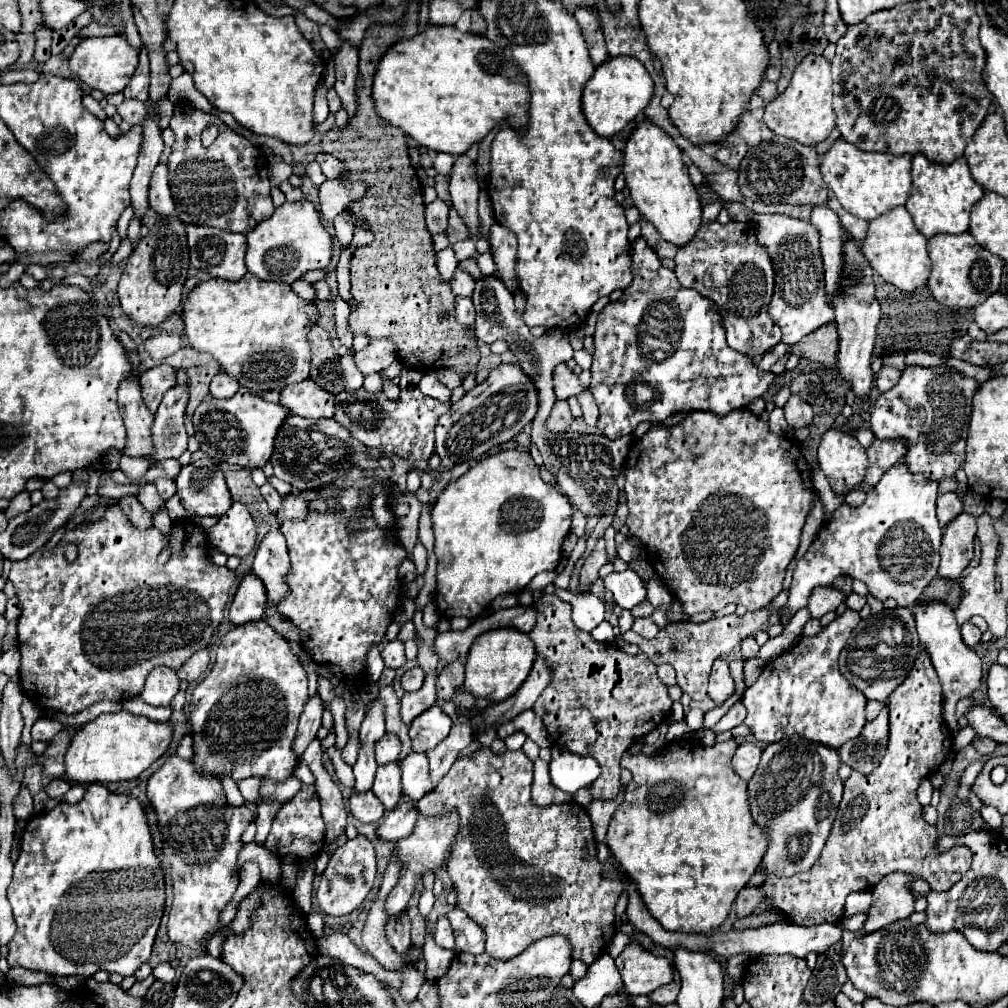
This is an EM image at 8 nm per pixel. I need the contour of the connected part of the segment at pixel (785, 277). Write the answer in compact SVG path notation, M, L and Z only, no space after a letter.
M754 214L752 220L758 228L758 242L772 254L776 270L776 286L768 314L782 328L782 342L792 346L834 320L834 308L824 298L824 270L818 252L818 232L810 222L784 214Z

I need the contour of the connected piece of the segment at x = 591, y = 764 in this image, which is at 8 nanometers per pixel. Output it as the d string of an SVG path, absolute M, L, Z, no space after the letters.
M552 750L550 780L554 788L574 794L578 788L586 788L600 776L600 766L590 756L576 756L568 750Z

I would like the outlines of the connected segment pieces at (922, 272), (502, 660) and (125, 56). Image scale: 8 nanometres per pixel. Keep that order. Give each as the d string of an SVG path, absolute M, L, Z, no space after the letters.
M904 206L892 208L890 212L878 216L878 220L870 222L868 234L862 242L862 252L870 266L890 284L900 290L912 292L926 284L930 274L930 258L926 250L926 236L922 236L912 222L912 216Z
M512 628L486 632L486 636L478 636L478 640L474 640L474 648L470 648L470 656L466 660L464 690L474 698L488 700L490 704L508 700L518 692L522 682L530 674L534 660L536 650L528 634L520 634Z
M102 36L102 38L86 38L82 40L74 54L68 58L68 68L76 80L84 86L102 90L104 94L122 92L132 78L138 64L138 52L122 38L122 36Z

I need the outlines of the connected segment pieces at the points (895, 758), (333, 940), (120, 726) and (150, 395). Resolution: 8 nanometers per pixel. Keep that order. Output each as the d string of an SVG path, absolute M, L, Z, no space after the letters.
M920 652L918 660L914 662L914 668L910 670L910 676L890 694L888 700L890 708L890 742L888 750L880 762L880 766L870 774L852 772L848 780L844 782L844 796L838 806L838 814L832 826L832 832L826 840L826 846L822 850L822 856L818 862L804 874L796 874L790 878L768 878L762 888L746 888L736 898L736 912L738 916L752 914L760 900L768 898L772 906L788 916L790 922L802 924L802 926L816 926L824 922L838 922L842 920L844 900L848 894L858 890L870 890L874 884L878 884L886 874L890 872L906 872L916 878L924 878L932 890L948 890L952 884L956 884L972 864L970 848L952 848L948 852L936 854L934 842L938 838L936 826L930 826L922 818L922 806L916 798L918 784L928 778L932 772L938 772L940 764L948 758L952 750L952 732L946 726L942 718L942 688L938 682L938 676L934 672L934 666L930 662L930 656L926 652Z
M336 932L336 934L330 934L330 936L322 936L322 938L316 940L316 944L318 944L318 952L320 954L338 958L344 964L350 964L354 968L360 968L364 972L370 972L384 986L390 986L390 988L398 988L400 986L400 974L398 972L384 970L372 956L368 956L360 948L356 948L344 932Z
M128 710L100 714L96 720L82 724L72 736L64 754L66 776L76 784L132 780L166 752L170 738L170 722L152 722L146 716L132 716Z
M168 364L154 366L140 374L140 386L142 386L142 398L150 412L156 412L160 400L164 394L176 386L176 370Z

